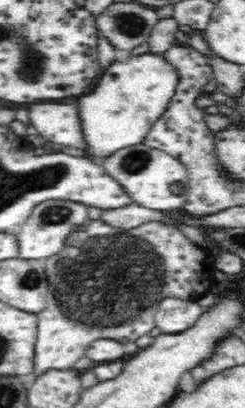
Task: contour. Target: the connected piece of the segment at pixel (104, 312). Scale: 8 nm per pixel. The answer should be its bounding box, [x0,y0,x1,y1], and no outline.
[32,218,216,379]

